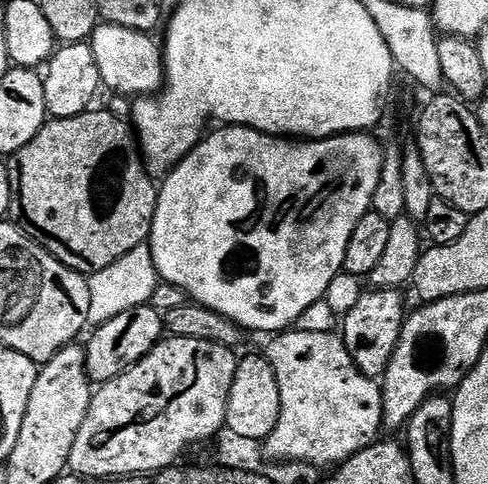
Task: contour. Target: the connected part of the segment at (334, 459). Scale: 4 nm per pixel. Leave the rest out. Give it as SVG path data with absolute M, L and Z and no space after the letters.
M294 327L273 338L264 350L272 371L276 371L276 383L280 387L280 419L264 442L266 453L278 461L303 461L306 465L330 465L337 467L356 455L364 447L373 445L383 432L382 386L375 378L364 375L354 366L348 347L337 332L321 333L318 329Z

